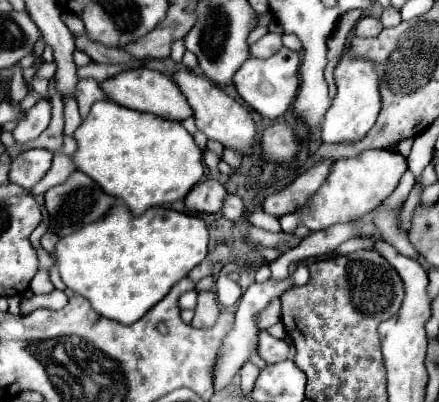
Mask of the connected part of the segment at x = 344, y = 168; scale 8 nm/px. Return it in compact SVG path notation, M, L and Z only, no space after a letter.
M370 149L352 159L338 159L332 165L326 185L304 205L304 209L280 217L282 231L292 233L298 223L306 223L306 227L316 231L338 223L348 223L350 219L354 221L372 211L372 207L378 207L398 187L398 181L406 169L406 157L388 149Z

